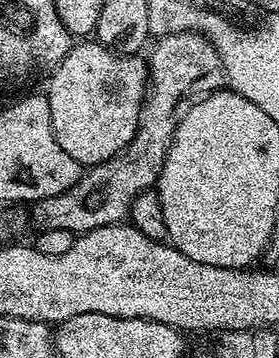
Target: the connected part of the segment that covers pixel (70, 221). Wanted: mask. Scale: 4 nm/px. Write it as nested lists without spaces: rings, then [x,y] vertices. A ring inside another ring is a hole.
[[[184,31],[155,40],[156,48],[148,65],[148,94],[140,110],[136,136],[113,159],[97,163],[81,174],[80,180],[66,193],[43,200],[35,208],[43,229],[66,229],[73,233],[87,233],[111,223],[123,224],[129,218],[132,202],[138,193],[156,186],[172,144],[178,122],[176,106],[187,91],[208,93],[221,82],[223,65],[214,45],[206,36]]]

